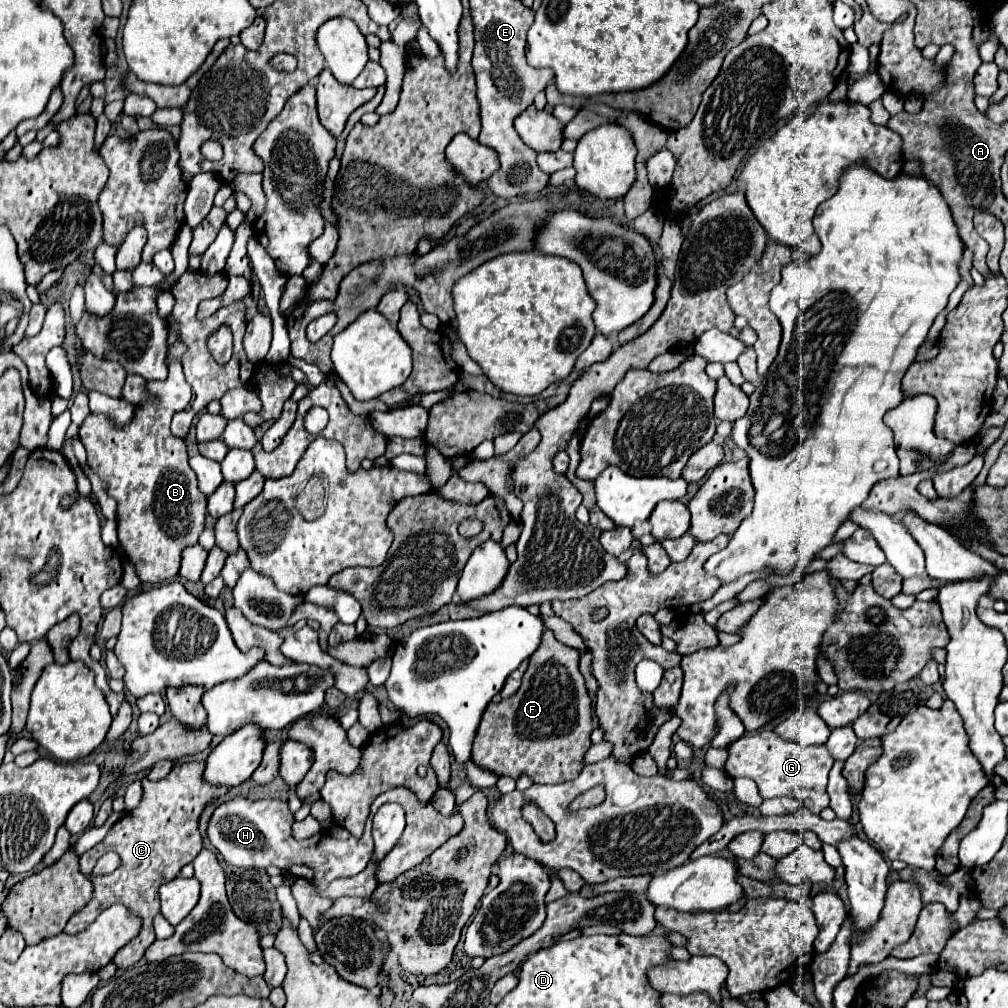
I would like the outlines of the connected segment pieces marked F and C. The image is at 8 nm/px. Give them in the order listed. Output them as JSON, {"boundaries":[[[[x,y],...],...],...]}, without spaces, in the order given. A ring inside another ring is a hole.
{"boundaries":[[[[544,631],[520,689],[510,699],[486,707],[474,737],[472,761],[498,777],[528,775],[534,783],[556,785],[580,775],[590,733],[592,707],[584,679],[578,675],[578,651],[556,641],[552,631]]],[[[196,761],[174,765],[172,771],[160,781],[148,781],[144,777],[140,805],[128,811],[126,815],[122,815],[114,823],[114,827],[108,831],[108,835],[96,847],[92,847],[88,853],[80,857],[80,871],[92,881],[94,893],[92,893],[90,903],[86,903],[84,909],[80,909],[78,913],[70,917],[64,931],[66,933],[82,931],[112,903],[122,903],[130,907],[132,911],[138,911],[142,917],[142,931],[138,939],[124,945],[112,959],[112,963],[118,969],[134,967],[144,957],[144,951],[156,941],[152,919],[160,911],[160,897],[158,897],[160,885],[172,881],[180,873],[180,869],[186,863],[192,863],[194,857],[202,851],[198,817],[206,801],[210,801],[212,797],[224,797],[226,791],[228,789],[222,785],[206,783],[202,779],[202,773],[198,773]],[[108,851],[116,851],[120,855],[120,861],[122,861],[120,867],[112,875],[92,879],[92,869],[98,857],[102,857]]]]}

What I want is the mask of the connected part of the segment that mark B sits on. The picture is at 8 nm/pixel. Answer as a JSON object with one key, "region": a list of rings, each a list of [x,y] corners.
{"region":[[[166,358],[170,369],[166,381],[148,381],[146,391],[154,397],[136,405],[132,419],[126,425],[114,425],[106,415],[90,413],[80,425],[80,441],[88,451],[88,463],[106,483],[110,497],[118,503],[118,531],[120,543],[128,555],[128,561],[136,567],[138,577],[144,583],[164,583],[178,575],[182,547],[198,543],[198,535],[204,529],[206,519],[206,497],[198,491],[198,481],[188,465],[186,441],[172,435],[170,421],[172,415],[186,409],[192,399],[192,389],[182,375],[182,365],[178,359]]]}

